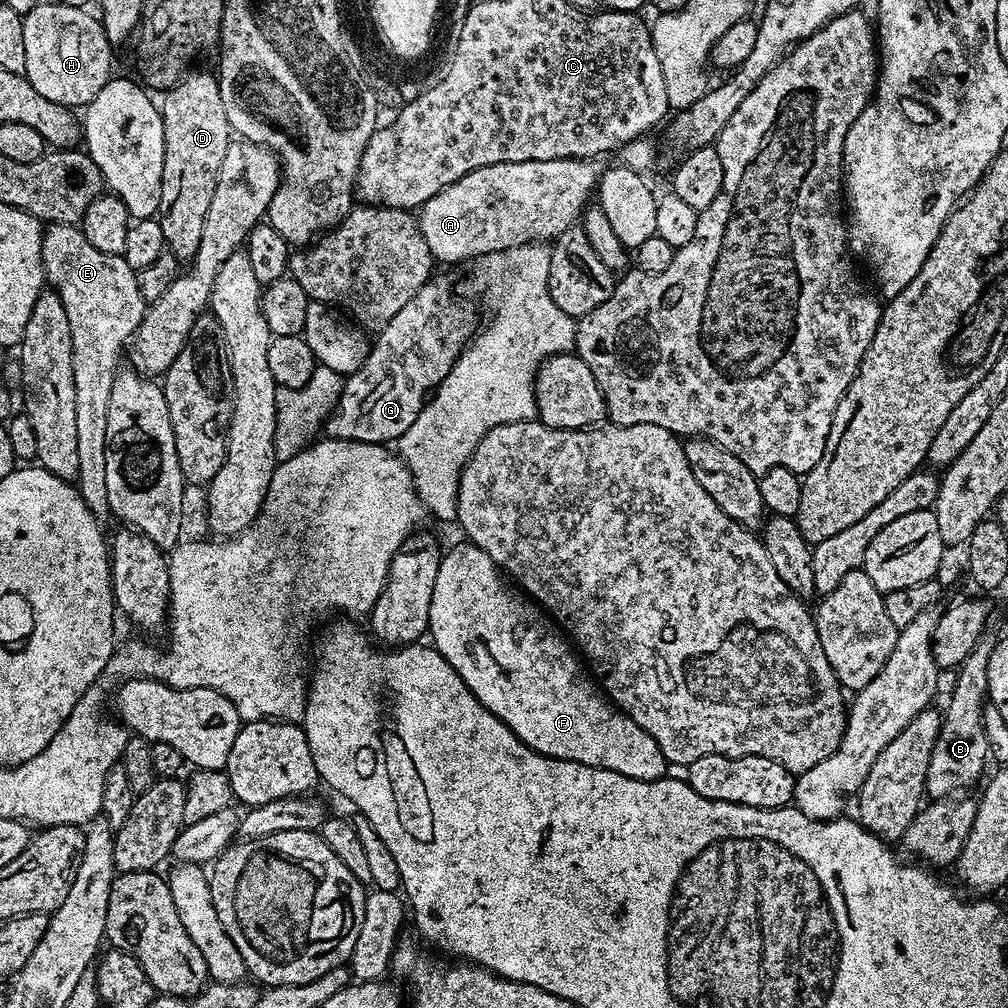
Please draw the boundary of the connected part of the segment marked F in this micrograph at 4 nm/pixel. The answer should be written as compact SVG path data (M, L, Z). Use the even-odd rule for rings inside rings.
M471 542L463 543L454 545L449 552L447 549L440 557L434 598L430 598L428 632L432 636L431 643L440 651L442 658L458 670L462 682L466 682L478 702L506 722L521 742L544 756L614 770L635 780L661 779L670 765L664 759L658 742L654 742L638 722L605 699L601 689L590 679L573 645L531 599L525 598L515 587L508 588L509 581L496 567L490 554Z

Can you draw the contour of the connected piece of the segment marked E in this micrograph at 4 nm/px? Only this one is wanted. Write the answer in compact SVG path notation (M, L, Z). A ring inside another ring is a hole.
M48 224L43 229L41 238L41 262L44 268L44 275L47 283L50 285L51 291L58 294L58 298L62 298L62 306L66 306L66 322L70 322L70 338L72 339L72 361L74 362L74 411L76 411L78 425L78 474L75 483L78 485L80 497L86 502L86 506L96 515L96 519L104 522L109 519L108 499L106 498L106 414L110 414L110 390L116 381L118 365L120 360L120 351L125 351L126 345L135 337L136 328L142 322L146 311L146 305L142 294L138 290L138 282L136 281L137 269L128 265L123 255L106 254L100 250L90 246L90 242L86 240L81 229L74 224Z

